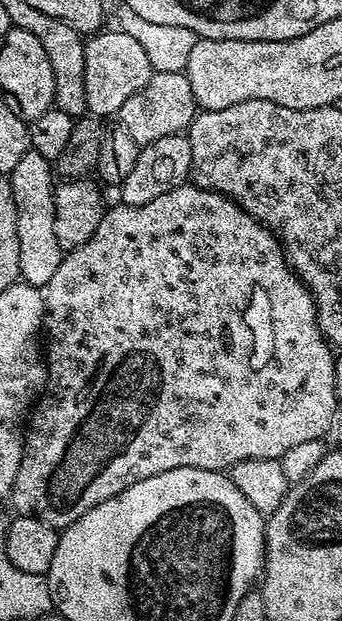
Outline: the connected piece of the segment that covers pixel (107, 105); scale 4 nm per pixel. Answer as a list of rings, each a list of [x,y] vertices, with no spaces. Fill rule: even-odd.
[[[119,28],[101,29],[84,43],[87,113],[101,120],[119,115],[122,104],[152,79],[154,73],[142,44]]]

